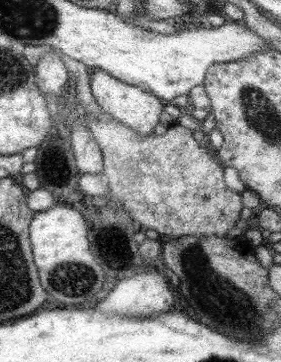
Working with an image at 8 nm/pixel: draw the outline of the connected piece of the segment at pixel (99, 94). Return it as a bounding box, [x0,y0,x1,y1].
[89,69,163,135]

